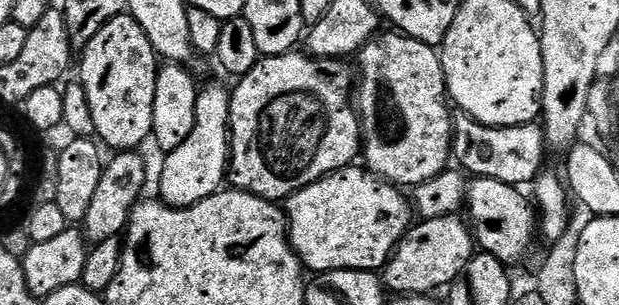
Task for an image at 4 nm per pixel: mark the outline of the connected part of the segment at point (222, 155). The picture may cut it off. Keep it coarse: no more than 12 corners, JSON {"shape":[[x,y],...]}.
{"shape":[[200,87],[195,128],[164,155],[160,201],[193,206],[227,182],[228,89]]}

